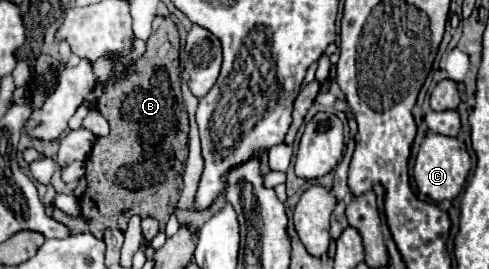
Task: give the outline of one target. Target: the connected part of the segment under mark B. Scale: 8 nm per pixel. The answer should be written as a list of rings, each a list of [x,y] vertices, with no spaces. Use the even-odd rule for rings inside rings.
[[[156,17],[154,33],[146,41],[144,55],[124,75],[116,75],[104,83],[104,95],[96,101],[96,109],[110,123],[106,137],[96,137],[92,153],[86,161],[86,191],[78,199],[80,213],[68,217],[58,207],[52,217],[64,223],[72,235],[92,233],[102,239],[106,229],[126,229],[124,211],[158,221],[160,231],[174,213],[180,191],[182,173],[188,157],[188,113],[180,91],[178,63],[178,31],[168,17]]]

